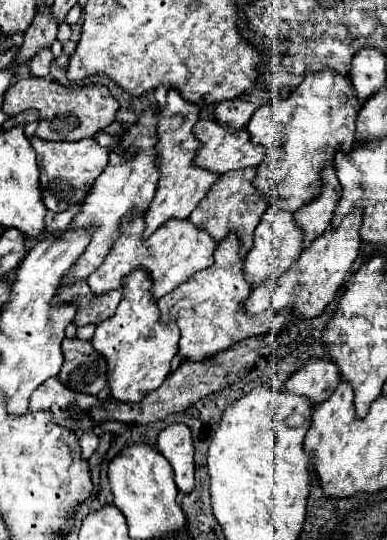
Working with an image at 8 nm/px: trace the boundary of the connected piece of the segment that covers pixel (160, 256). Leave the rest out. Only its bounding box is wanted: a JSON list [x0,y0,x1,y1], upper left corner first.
[87,216,215,300]

